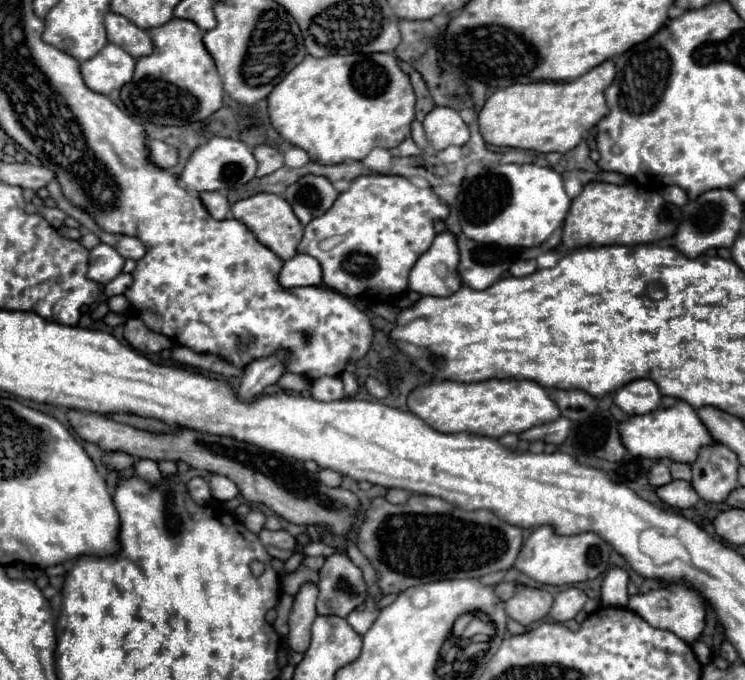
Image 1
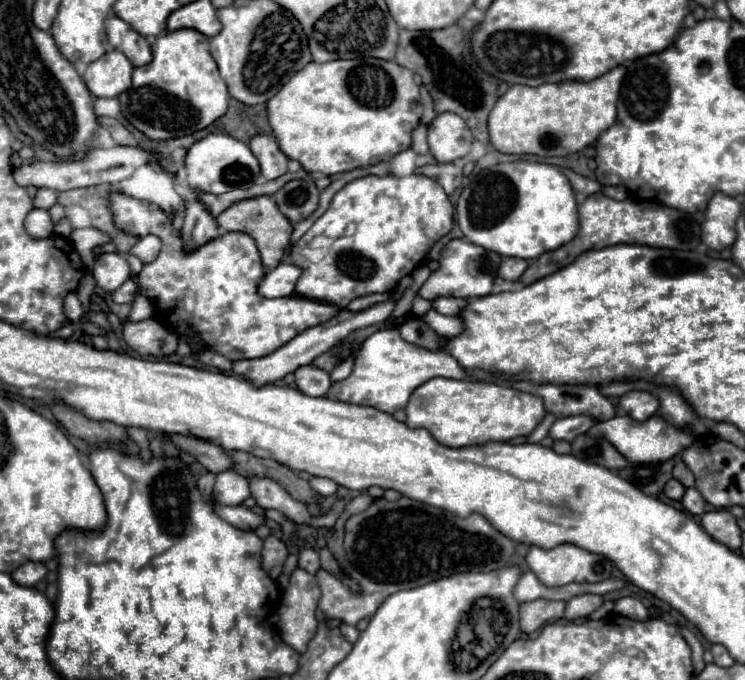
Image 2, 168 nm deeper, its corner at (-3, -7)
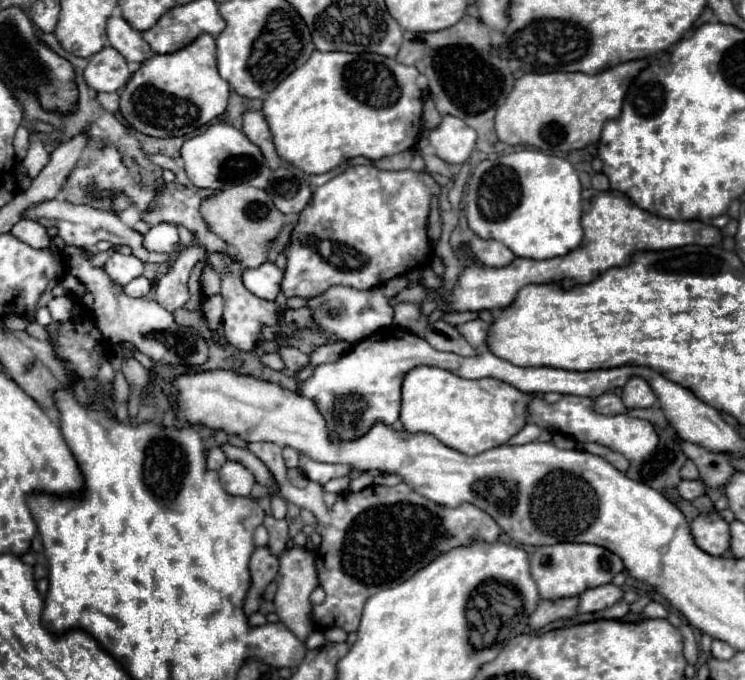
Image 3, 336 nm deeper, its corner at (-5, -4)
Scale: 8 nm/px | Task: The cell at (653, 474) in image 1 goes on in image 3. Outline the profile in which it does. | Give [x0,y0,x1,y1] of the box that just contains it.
[679,480,705,500]

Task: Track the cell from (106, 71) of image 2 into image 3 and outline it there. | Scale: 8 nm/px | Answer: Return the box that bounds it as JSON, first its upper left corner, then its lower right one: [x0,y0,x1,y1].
[85,46,131,92]

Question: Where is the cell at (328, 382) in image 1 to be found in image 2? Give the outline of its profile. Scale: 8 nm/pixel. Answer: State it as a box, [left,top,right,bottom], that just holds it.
[295,365,333,397]

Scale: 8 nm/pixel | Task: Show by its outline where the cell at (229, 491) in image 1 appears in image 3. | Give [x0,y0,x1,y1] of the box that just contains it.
[219,460,255,496]

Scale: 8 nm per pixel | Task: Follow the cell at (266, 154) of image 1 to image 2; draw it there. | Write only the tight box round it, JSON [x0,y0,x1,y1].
[249,135,289,179]

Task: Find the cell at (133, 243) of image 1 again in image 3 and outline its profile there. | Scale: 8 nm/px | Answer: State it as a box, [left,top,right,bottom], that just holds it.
[143,224,181,254]

